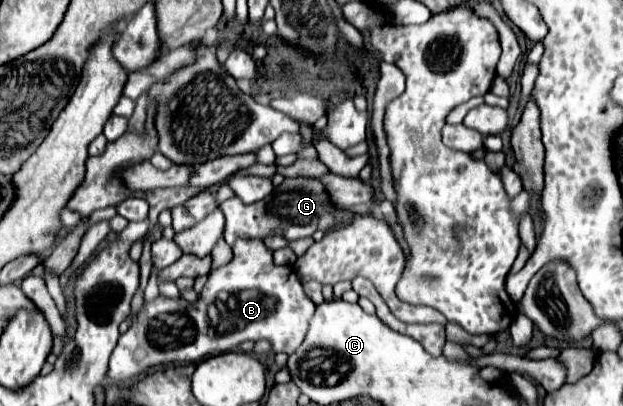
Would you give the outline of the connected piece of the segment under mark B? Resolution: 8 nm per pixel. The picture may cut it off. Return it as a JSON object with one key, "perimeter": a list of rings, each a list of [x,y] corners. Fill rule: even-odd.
{"perimeter":[[[239,237],[239,241],[235,241],[233,245],[233,259],[227,265],[209,271],[209,279],[195,303],[189,303],[181,297],[171,299],[159,295],[153,301],[143,303],[139,311],[133,313],[129,331],[119,337],[119,343],[111,353],[107,375],[113,383],[125,383],[129,377],[153,365],[177,363],[177,361],[199,363],[209,355],[231,351],[239,347],[243,341],[261,341],[261,339],[271,341],[275,353],[291,355],[293,349],[297,349],[303,343],[313,313],[315,313],[315,303],[305,295],[295,269],[289,265],[275,265],[273,251],[267,249],[261,239]]]}

